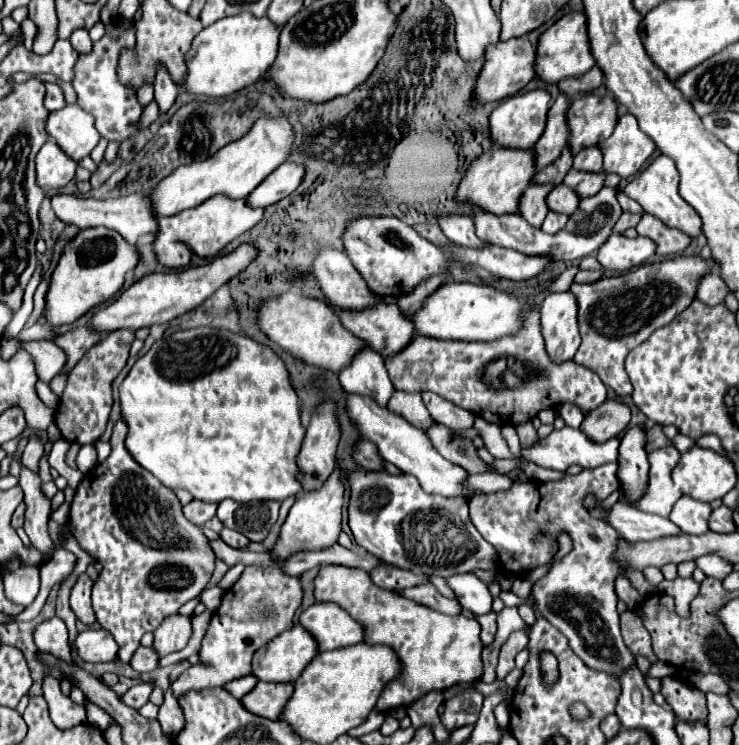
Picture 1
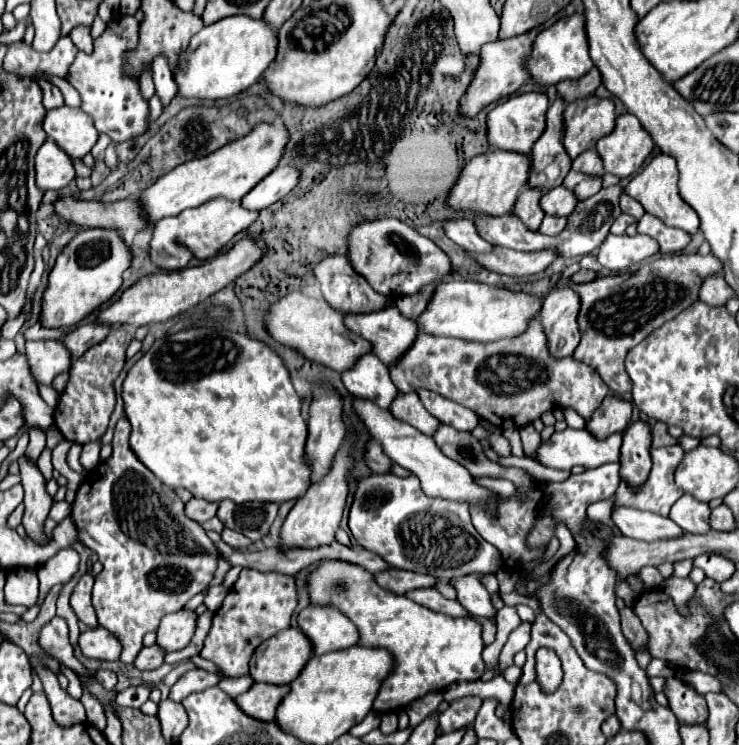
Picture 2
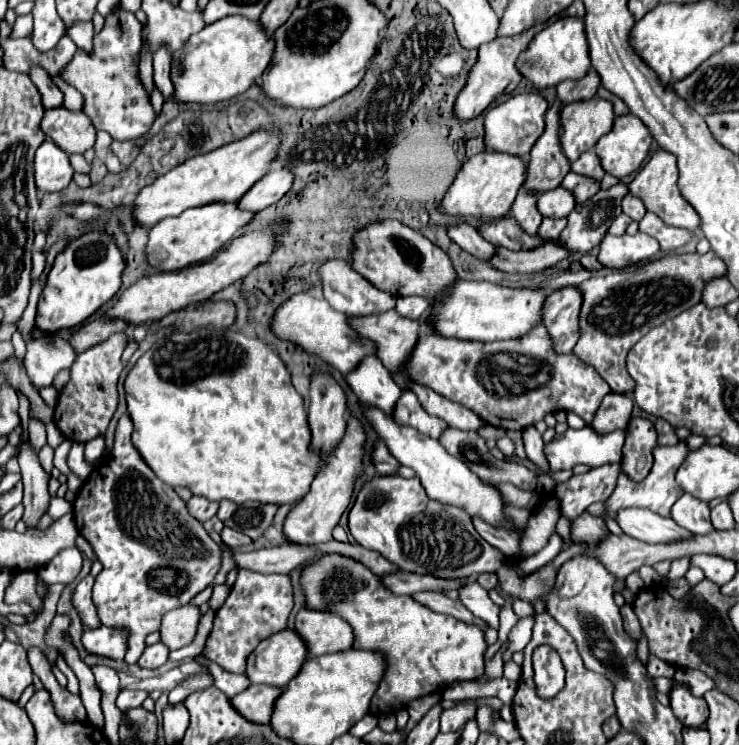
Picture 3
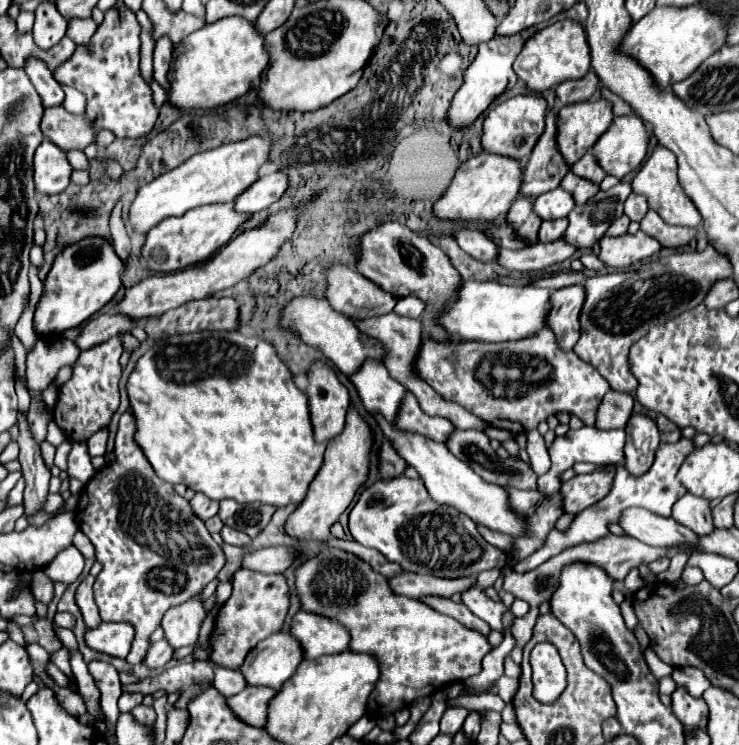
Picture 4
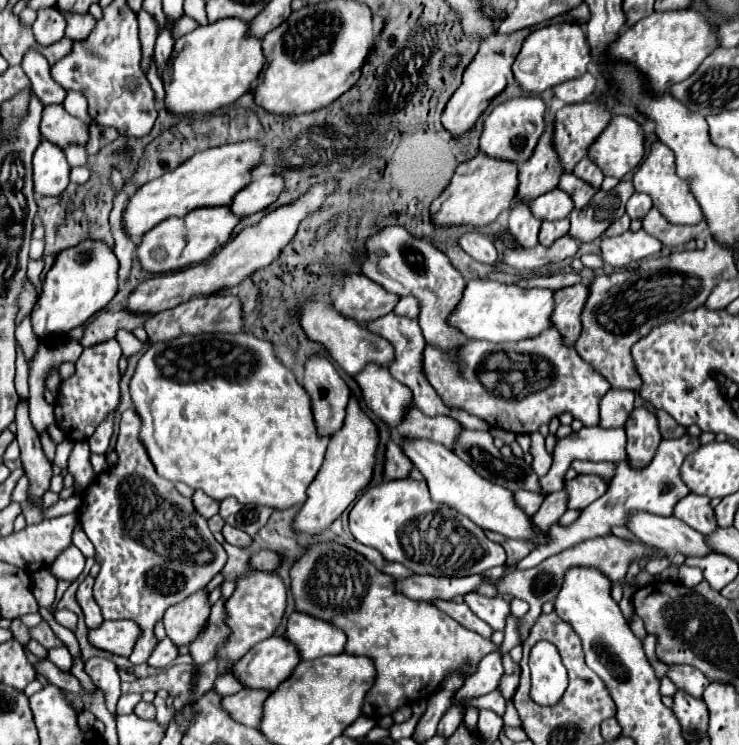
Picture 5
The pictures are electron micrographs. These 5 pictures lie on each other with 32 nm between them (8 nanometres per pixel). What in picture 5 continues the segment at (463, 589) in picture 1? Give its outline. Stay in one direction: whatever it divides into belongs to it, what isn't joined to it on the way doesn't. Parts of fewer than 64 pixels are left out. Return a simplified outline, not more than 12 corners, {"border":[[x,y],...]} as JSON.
{"border":[[464,596],[494,631],[504,630],[510,604],[502,596]]}

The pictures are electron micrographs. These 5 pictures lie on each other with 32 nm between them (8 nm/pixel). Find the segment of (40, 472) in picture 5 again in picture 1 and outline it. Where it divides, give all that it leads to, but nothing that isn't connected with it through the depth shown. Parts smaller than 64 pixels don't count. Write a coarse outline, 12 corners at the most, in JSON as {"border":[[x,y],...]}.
{"border":[[22,464],[24,530],[38,550],[54,546],[46,532],[52,502],[40,474]]}

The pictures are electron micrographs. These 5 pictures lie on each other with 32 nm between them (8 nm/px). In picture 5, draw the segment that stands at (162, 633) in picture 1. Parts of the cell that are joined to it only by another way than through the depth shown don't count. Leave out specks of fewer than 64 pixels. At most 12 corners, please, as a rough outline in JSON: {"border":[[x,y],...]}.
{"border":[[200,588],[168,608],[162,622],[174,644],[188,646],[210,616]]}

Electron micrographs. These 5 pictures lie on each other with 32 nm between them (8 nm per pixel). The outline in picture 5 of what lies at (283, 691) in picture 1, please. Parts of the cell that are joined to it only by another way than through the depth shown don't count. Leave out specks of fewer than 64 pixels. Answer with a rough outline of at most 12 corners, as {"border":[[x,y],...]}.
{"border":[[244,688],[224,696],[232,720],[256,728],[268,690]]}

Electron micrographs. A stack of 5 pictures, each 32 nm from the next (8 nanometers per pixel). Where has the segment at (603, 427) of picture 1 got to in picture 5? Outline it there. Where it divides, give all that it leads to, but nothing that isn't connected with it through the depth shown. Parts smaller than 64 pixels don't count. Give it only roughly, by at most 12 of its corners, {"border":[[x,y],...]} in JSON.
{"border":[[634,390],[600,400],[600,426],[620,428],[634,408]]}

